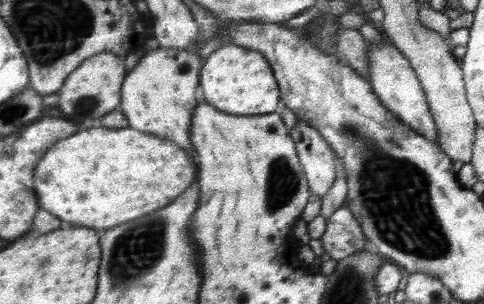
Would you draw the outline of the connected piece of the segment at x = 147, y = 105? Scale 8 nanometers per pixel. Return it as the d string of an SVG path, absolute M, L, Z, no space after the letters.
M161 46L148 53L142 52L141 58L125 78L125 84L121 90L121 104L118 108L126 116L129 127L178 143L191 155L196 165L197 154L190 141L189 129L194 108L197 106L195 90L200 82L199 70L201 70L201 60L199 56L195 56L195 52L189 54L177 47Z

